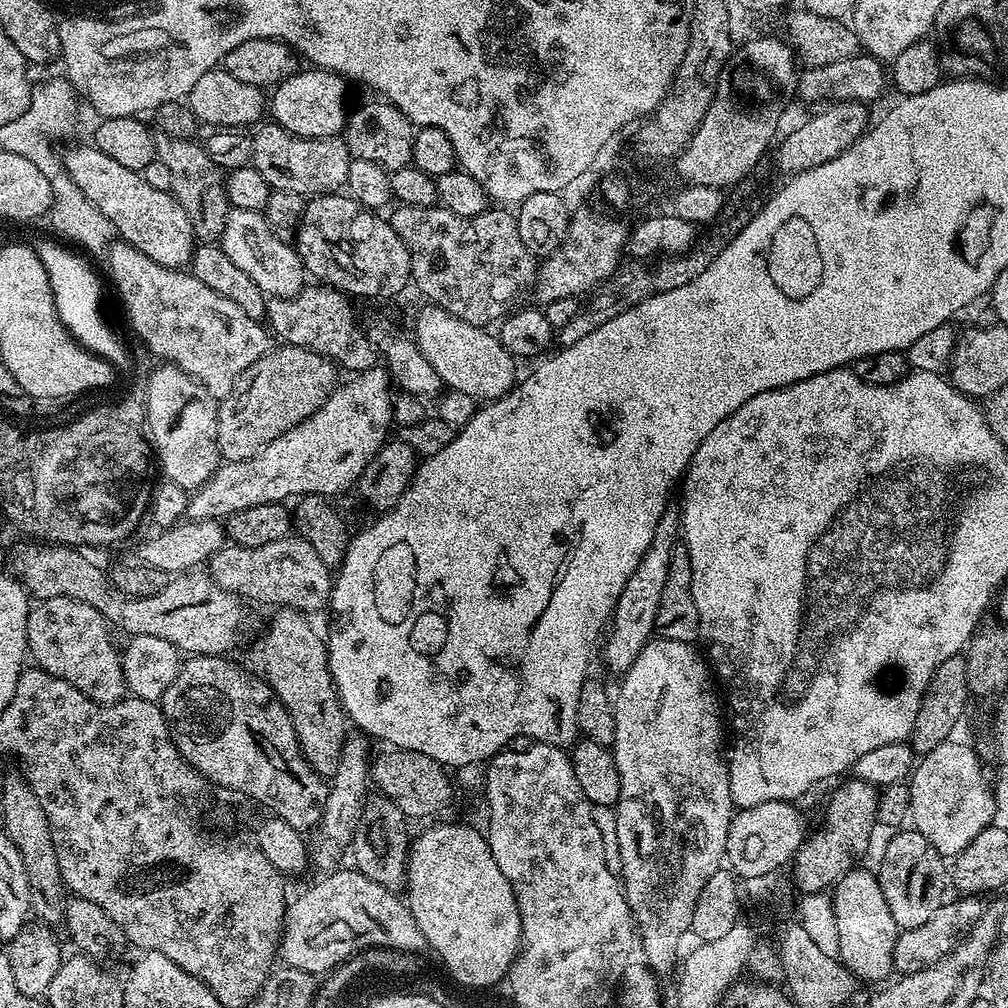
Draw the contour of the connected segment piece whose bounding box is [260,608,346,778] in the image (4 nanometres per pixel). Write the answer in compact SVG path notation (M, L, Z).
M276 608L268 633L264 636L264 649L260 660L264 663L263 679L278 694L282 706L294 722L294 734L306 762L319 776L330 778L338 770L342 758L346 731L344 708L328 669L328 645L325 637L316 633L309 617L297 608Z

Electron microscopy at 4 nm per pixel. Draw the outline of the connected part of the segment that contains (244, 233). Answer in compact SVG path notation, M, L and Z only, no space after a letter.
M229 207L226 226L218 243L226 258L230 258L238 270L243 270L250 277L250 282L264 291L265 297L290 298L306 287L302 258L292 244L274 238L271 232L262 227L260 212Z

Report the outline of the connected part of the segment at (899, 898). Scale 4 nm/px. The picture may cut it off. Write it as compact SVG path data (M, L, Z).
M904 831L889 835L892 837L880 856L878 867L882 898L886 898L886 906L890 906L890 915L900 930L930 922L930 918L934 918L934 914L946 902L944 887L950 884L950 872L940 851L921 832Z

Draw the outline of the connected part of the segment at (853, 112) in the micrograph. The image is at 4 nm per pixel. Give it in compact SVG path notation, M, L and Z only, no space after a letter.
M837 100L821 108L824 109L817 116L802 121L781 142L780 149L776 152L776 168L785 172L785 177L794 177L814 166L822 166L822 162L830 162L830 158L838 158L838 154L847 150L869 127L867 103L859 100Z

